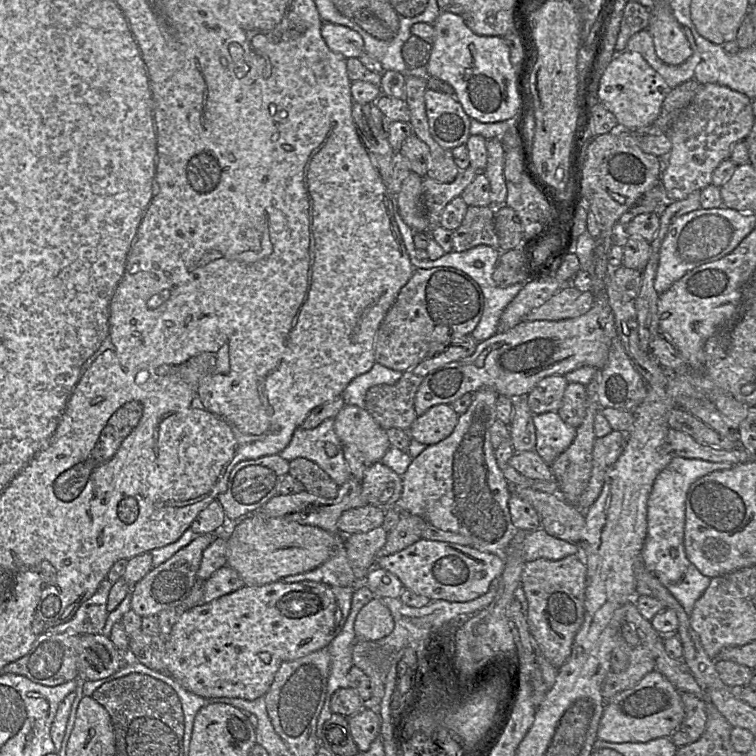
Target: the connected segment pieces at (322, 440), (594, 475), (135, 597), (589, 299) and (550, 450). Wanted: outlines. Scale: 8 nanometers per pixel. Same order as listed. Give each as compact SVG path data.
M328 418L312 429L298 427L288 446L279 453L280 457L288 462L296 458L311 460L341 486L352 474L334 426L334 418Z
M612 430L609 434L596 438L592 452L592 470L587 488L575 505L586 511L598 498L607 470L623 452L627 442L627 434Z
M196 535L186 546L171 558L152 568L131 588L131 609L140 617L157 616L161 611L181 607L197 580L204 550L215 539L215 535Z
M570 284L563 285L548 301L532 309L524 321L559 321L579 317L593 306L594 293L582 292Z
M557 412L533 415L536 430L534 451L550 466L573 442L576 428L565 423Z

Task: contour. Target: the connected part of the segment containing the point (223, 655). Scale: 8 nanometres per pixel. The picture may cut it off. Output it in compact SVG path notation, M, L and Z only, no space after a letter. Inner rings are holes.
M302 581L242 588L185 610L165 638L166 673L204 698L253 701L269 690L284 662L326 648L340 633L356 587Z

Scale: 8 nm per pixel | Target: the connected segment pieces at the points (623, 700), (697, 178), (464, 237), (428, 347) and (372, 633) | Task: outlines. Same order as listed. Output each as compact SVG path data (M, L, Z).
M658 670L646 674L635 686L604 701L597 739L612 743L646 743L660 737L670 737L684 718L681 692Z
M715 83L701 84L694 98L678 114L666 132L672 147L667 157L662 159L661 184L665 199L668 202L682 200L690 193L702 190L711 184L713 171L723 160L729 158L732 146L746 138L754 122L752 99L748 96Z
M468 206L461 225L452 233L455 252L467 251L479 245L499 249L494 206Z
M453 267L416 268L377 330L375 362L396 371L410 370L425 358L442 353L451 343L460 343L465 336L470 335L482 316L483 308L484 296L480 286L463 271Z
M378 598L372 599L358 612L354 632L358 641L377 641L388 636L394 629L389 609Z

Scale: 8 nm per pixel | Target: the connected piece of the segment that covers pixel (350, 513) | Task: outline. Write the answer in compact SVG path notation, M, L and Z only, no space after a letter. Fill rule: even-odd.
M370 504L352 508L341 514L337 527L343 535L368 532L383 524L384 515L384 511Z

